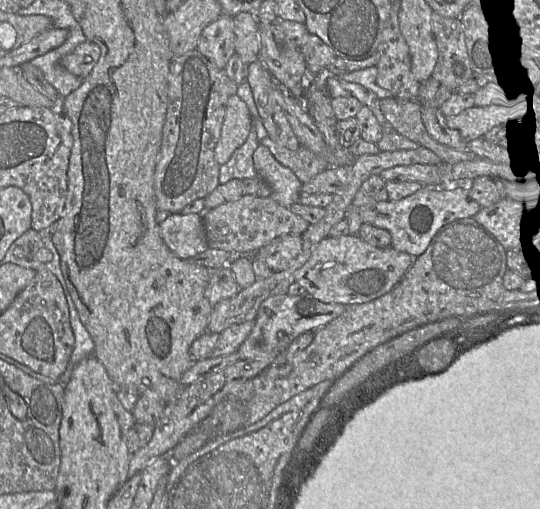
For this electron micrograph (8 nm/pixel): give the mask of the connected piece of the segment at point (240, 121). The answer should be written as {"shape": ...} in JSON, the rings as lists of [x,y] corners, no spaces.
{"shape":[[[234,94],[229,97],[220,139],[215,147],[215,159],[224,165],[236,149],[247,140],[252,117],[245,102]]]}

